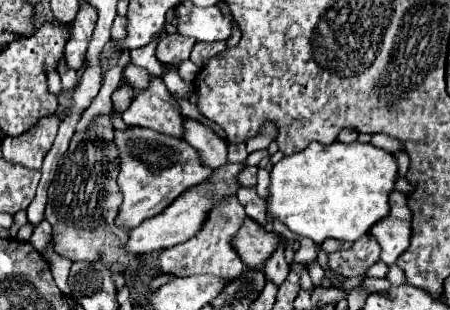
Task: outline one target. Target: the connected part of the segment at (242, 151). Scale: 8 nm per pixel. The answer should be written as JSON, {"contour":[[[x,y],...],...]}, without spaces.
{"contour":[[[238,143],[238,145],[228,145],[228,161],[232,163],[240,163],[248,157],[248,151],[246,151],[246,143]]]}

